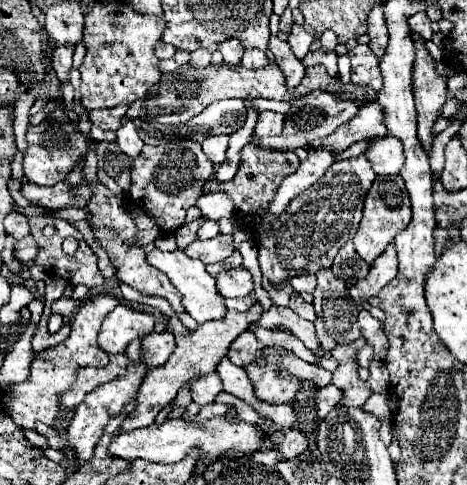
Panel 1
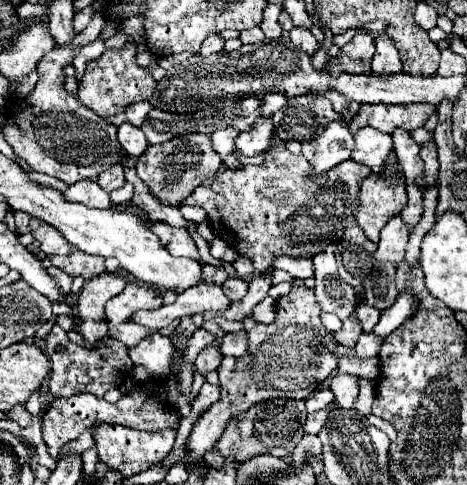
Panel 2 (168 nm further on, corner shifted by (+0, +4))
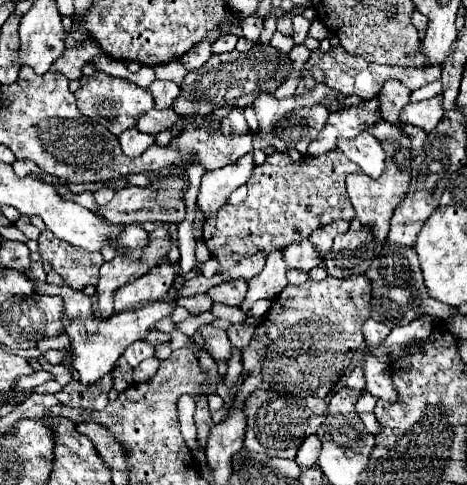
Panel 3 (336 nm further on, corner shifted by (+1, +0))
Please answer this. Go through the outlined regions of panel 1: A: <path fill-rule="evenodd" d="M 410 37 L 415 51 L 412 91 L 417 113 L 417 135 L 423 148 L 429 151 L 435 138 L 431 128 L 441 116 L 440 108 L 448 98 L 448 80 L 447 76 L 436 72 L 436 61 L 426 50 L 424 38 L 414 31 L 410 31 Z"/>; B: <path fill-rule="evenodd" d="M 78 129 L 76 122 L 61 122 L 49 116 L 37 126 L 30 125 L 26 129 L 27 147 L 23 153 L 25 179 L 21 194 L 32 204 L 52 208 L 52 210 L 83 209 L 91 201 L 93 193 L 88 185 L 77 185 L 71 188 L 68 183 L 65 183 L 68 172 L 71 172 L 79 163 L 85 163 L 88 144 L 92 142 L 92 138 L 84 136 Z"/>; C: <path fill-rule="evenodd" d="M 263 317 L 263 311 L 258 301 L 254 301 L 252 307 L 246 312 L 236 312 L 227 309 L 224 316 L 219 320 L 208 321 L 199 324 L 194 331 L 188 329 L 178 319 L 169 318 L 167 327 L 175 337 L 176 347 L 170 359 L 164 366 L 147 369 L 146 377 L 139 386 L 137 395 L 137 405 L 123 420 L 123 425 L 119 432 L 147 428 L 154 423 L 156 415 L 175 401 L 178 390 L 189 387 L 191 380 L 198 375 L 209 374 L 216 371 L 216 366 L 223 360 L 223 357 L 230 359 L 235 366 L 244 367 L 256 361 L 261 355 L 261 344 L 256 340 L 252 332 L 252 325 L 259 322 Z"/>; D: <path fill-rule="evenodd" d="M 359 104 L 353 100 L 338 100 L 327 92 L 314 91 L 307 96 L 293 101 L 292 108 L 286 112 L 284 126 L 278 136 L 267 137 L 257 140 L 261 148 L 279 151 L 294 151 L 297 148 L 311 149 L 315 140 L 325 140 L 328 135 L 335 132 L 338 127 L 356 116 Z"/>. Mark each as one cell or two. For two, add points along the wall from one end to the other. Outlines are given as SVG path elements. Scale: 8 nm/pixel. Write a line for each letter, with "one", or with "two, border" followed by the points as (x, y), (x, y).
A: one
B: two, border (24, 180), (38, 185), (64, 183)
C: two, border (250, 330), (245, 330), (230, 345), (227, 349), (227, 356)
D: one

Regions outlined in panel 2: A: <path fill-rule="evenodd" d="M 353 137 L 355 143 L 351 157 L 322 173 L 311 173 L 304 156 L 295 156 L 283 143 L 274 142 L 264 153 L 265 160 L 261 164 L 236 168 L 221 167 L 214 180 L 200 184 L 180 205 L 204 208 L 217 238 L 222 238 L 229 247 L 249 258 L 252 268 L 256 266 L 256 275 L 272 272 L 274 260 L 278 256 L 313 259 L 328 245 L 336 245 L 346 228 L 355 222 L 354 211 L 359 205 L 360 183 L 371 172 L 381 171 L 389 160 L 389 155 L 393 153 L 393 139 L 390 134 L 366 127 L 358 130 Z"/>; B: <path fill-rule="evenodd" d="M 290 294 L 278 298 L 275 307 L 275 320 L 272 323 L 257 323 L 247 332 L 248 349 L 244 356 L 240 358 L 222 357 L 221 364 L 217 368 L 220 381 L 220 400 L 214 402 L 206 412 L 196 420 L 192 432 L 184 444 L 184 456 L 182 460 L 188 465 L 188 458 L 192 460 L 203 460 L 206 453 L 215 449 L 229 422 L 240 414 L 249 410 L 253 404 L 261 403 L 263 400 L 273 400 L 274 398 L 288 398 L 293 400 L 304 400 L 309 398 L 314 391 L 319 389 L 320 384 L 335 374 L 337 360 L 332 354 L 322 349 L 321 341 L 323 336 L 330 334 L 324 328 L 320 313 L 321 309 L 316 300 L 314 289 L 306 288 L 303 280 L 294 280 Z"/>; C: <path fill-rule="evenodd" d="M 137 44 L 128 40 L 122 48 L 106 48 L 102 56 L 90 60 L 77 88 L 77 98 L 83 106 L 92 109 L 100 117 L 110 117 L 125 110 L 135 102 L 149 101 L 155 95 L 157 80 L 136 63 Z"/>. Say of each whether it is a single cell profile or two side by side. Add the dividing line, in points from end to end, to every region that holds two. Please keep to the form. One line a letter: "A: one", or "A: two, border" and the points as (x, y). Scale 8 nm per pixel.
A: two, border (350, 157), (355, 161), (364, 163), (372, 171)
B: one
C: one

